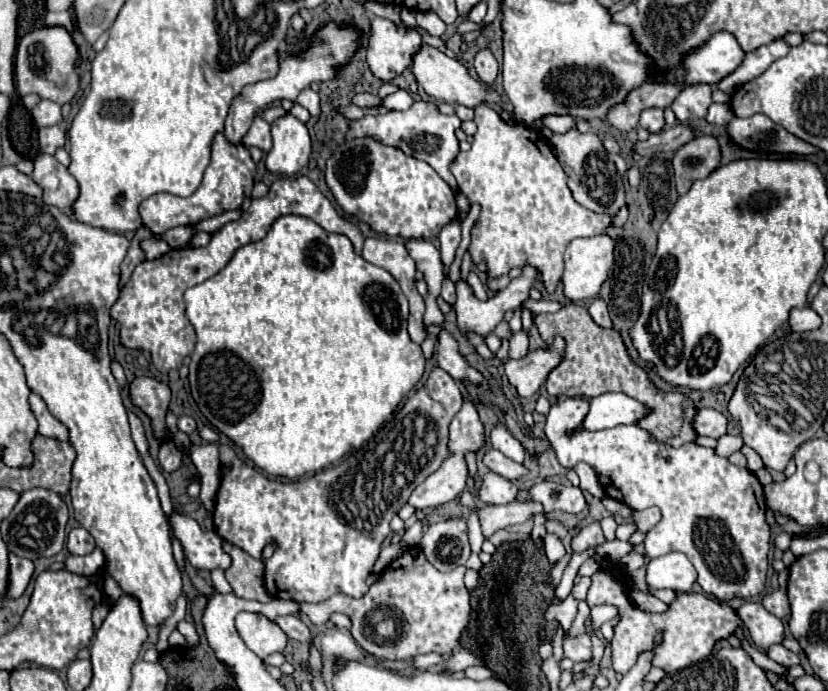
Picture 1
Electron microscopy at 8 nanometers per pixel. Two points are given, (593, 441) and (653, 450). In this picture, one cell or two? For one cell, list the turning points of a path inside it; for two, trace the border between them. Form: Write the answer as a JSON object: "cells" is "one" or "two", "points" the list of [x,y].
{"cells":"one","points":[[625,452],[644,449]]}

